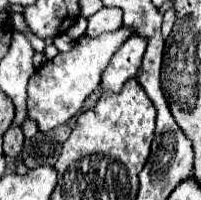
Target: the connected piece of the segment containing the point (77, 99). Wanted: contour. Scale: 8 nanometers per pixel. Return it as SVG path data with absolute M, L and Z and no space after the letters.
M120 27L120 31L114 33L102 33L94 39L82 35L74 41L68 53L58 53L54 59L46 61L40 69L34 71L34 75L28 81L28 117L38 123L40 131L50 131L66 123L80 111L84 99L98 87L100 77L106 65L110 63L112 55L130 35L132 31L124 27Z

